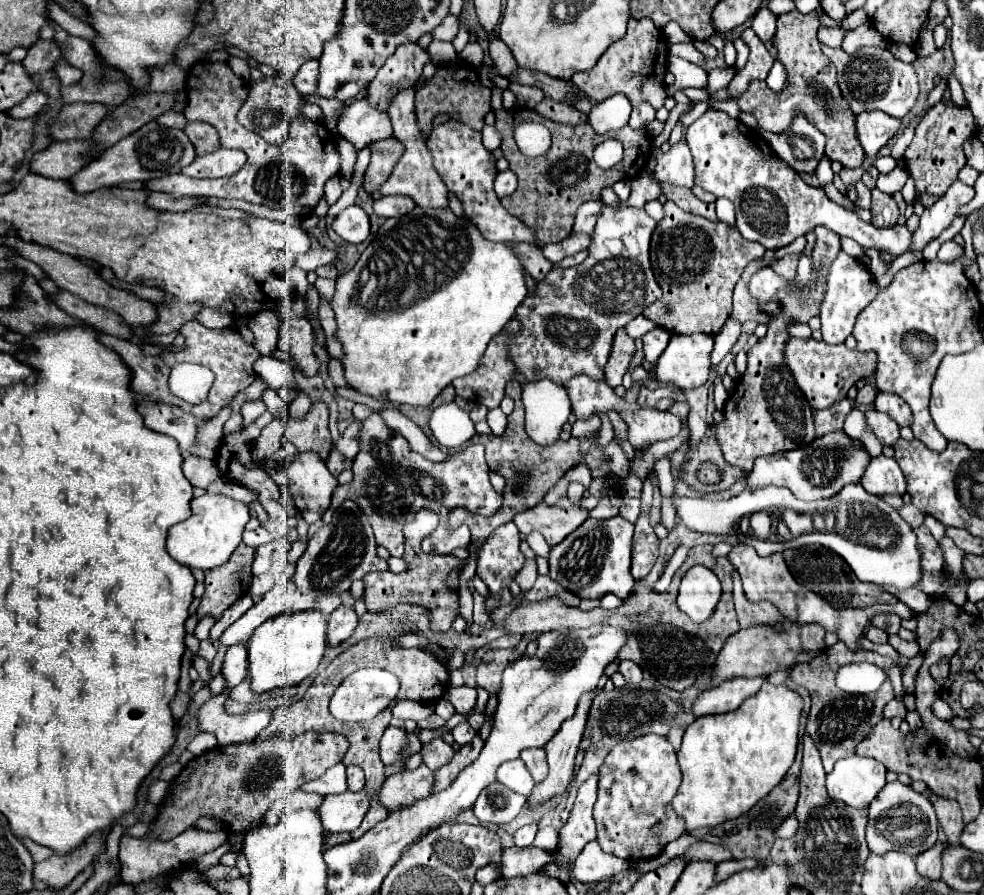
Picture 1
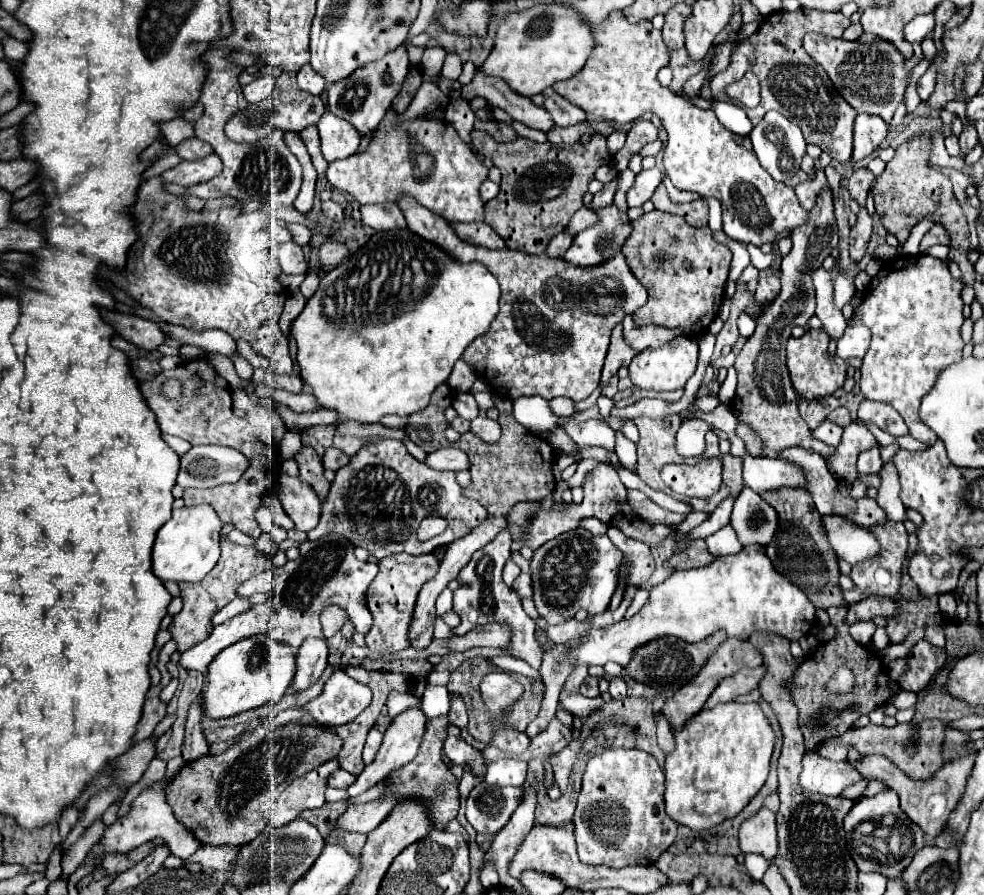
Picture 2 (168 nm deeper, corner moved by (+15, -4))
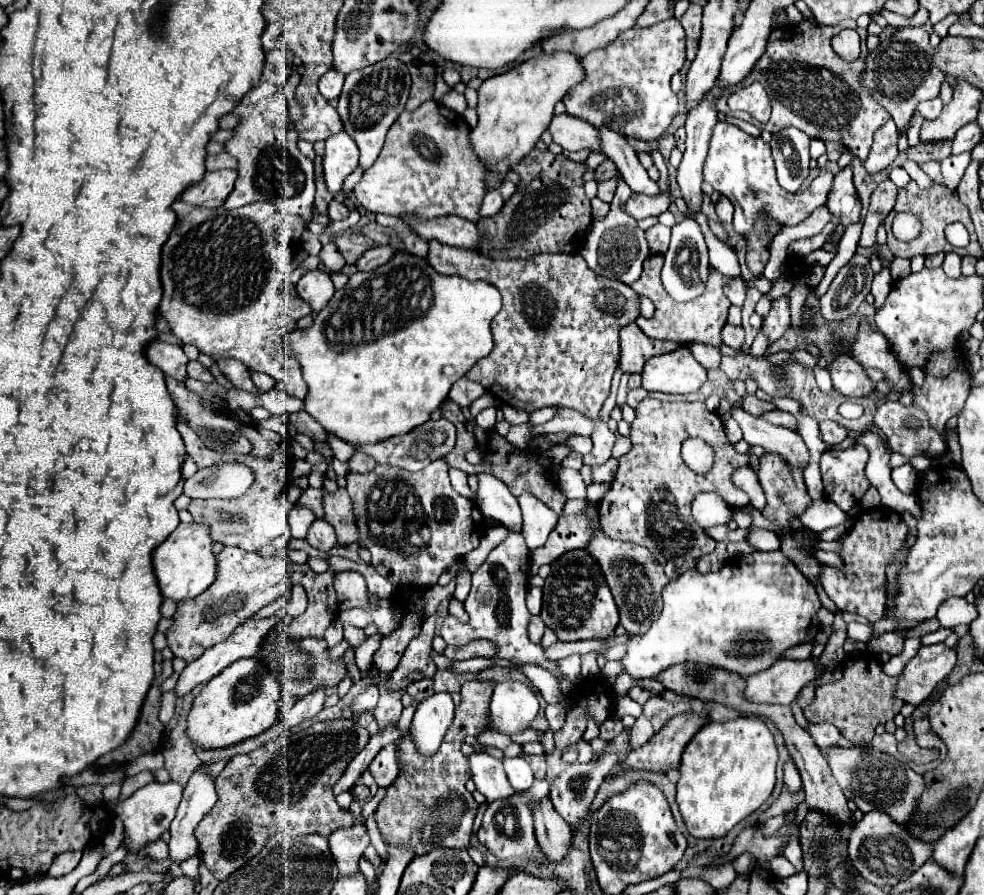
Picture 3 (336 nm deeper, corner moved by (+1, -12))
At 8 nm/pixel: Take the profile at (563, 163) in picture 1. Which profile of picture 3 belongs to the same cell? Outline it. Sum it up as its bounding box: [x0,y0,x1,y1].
[479,149,591,257]

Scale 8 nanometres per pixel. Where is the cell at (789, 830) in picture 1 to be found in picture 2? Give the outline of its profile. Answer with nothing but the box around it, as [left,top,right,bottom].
[739,807,777,861]

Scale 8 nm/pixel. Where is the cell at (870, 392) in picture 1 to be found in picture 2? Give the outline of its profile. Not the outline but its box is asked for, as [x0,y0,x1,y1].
[827,407,851,427]

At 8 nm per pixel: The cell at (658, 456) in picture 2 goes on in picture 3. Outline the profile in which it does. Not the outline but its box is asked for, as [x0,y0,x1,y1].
[599,399,749,579]

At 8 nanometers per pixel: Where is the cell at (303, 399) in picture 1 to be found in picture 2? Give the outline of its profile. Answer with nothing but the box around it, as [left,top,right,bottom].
[281,431,303,459]

